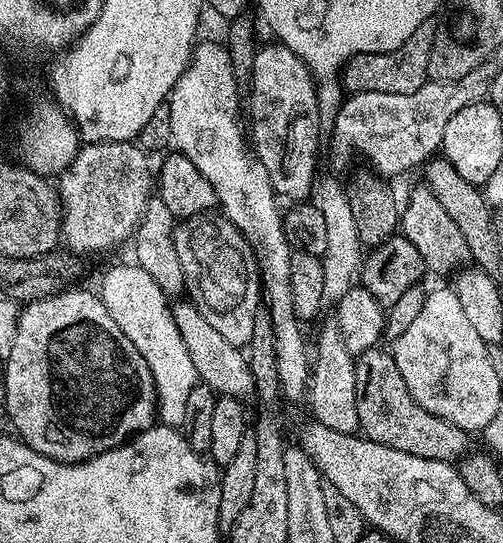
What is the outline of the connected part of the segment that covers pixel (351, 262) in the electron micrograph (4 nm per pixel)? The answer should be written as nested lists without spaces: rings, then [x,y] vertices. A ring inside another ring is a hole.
[[[333,174],[322,175],[315,186],[315,203],[326,219],[327,247],[321,257],[323,266],[324,305],[335,306],[347,290],[353,287],[355,275],[363,263],[363,246],[359,242],[355,218],[352,217],[348,191]],[[317,196],[317,197],[316,197]]]

